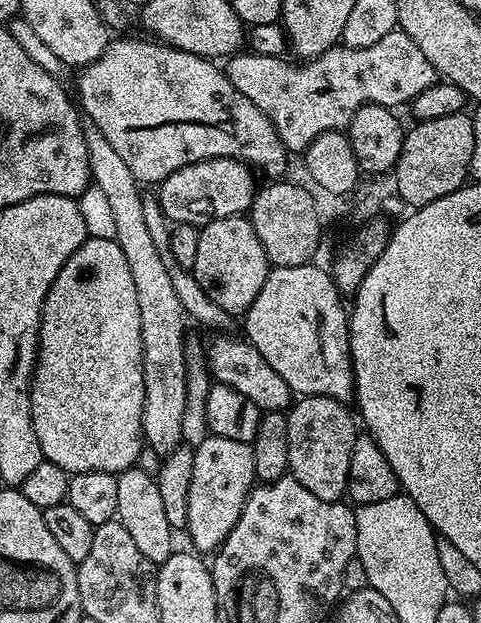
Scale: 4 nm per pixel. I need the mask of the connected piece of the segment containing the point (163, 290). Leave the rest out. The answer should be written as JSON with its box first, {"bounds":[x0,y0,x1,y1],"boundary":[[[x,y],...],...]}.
{"bounds":[79,112,187,455],"boundary":[[[81,112],[79,126],[82,130],[82,137],[86,141],[88,166],[91,169],[91,180],[99,187],[102,195],[109,201],[110,211],[113,212],[115,238],[122,253],[126,257],[126,263],[130,266],[130,275],[134,280],[134,291],[137,292],[139,311],[139,323],[142,326],[142,347],[143,347],[143,383],[144,383],[144,410],[142,411],[142,427],[144,428],[144,440],[147,448],[152,448],[159,455],[173,453],[176,446],[181,444],[182,415],[186,408],[187,383],[185,379],[185,359],[187,357],[186,340],[184,341],[184,321],[186,314],[181,301],[174,292],[174,286],[168,272],[161,262],[158,249],[154,246],[150,233],[145,224],[140,182],[137,180],[130,167],[122,160],[120,152],[115,151],[110,141],[106,139],[105,133],[90,115]]]}

